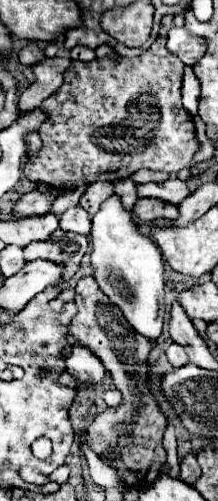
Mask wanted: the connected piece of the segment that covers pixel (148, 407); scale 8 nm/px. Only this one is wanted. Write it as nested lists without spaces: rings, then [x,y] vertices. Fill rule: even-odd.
[[[85,276],[77,282],[75,304],[77,304],[77,316],[73,318],[73,324],[69,324],[69,336],[65,336],[65,342],[71,346],[85,344],[95,356],[99,356],[103,366],[111,372],[117,390],[123,392],[121,406],[107,408],[91,422],[91,426],[87,428],[87,442],[95,454],[117,450],[121,458],[113,462],[113,468],[117,468],[123,478],[125,478],[125,470],[147,472],[151,468],[155,468],[155,478],[157,478],[159,464],[167,460],[167,452],[161,444],[163,432],[167,428],[167,418],[157,408],[151,396],[149,376],[143,370],[141,372],[135,370],[137,364],[147,364],[147,358],[151,352],[151,340],[135,332],[133,326],[129,326],[123,312],[109,300],[109,296],[101,292],[101,288],[97,288],[97,280],[93,280],[93,276]],[[123,434],[133,438],[133,446],[135,446],[133,450],[119,450],[119,436]]]

